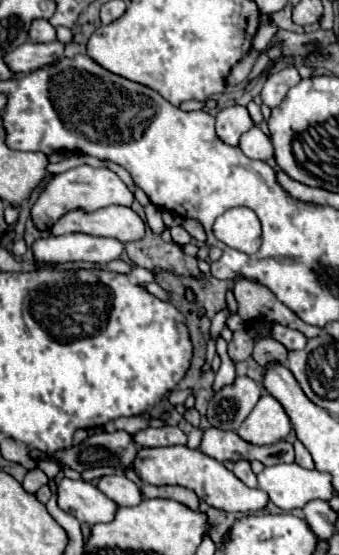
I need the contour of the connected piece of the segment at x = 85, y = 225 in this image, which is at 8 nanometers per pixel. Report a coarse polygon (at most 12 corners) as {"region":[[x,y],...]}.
{"region":[[129,206],[65,214],[53,234],[137,242],[145,222]]}

